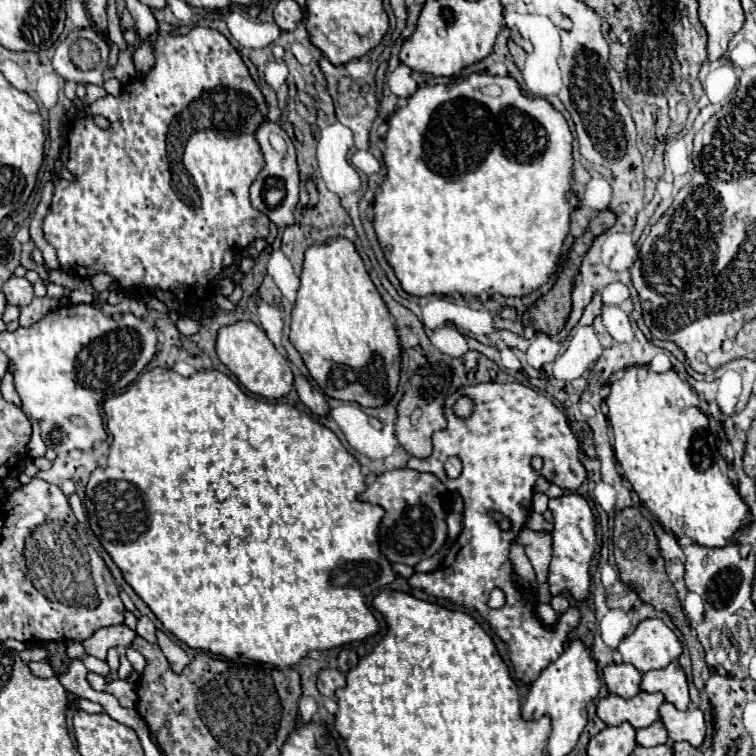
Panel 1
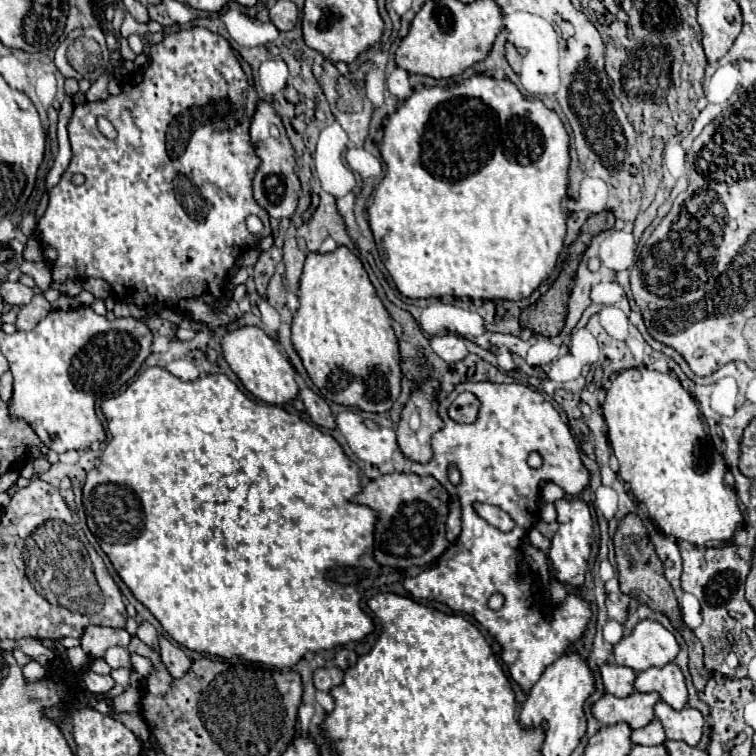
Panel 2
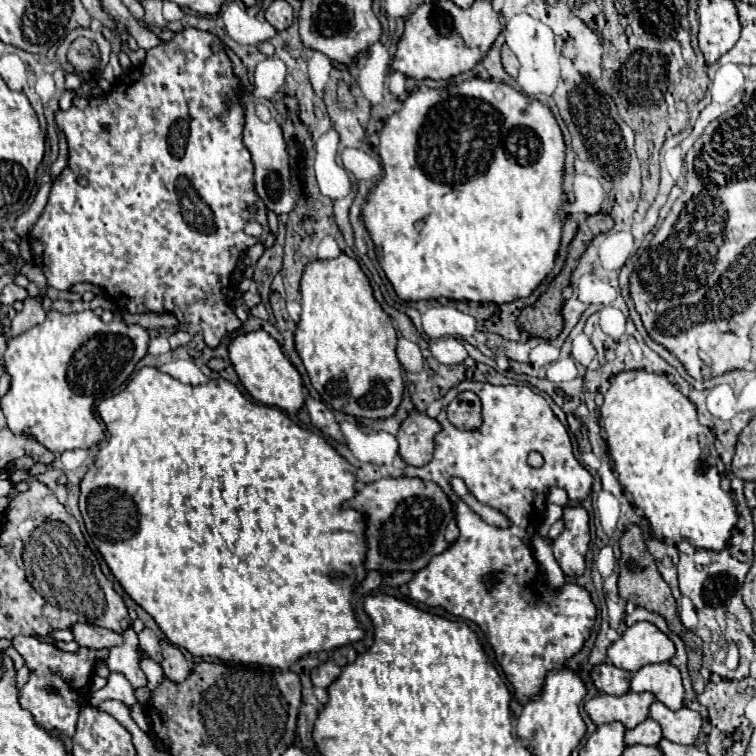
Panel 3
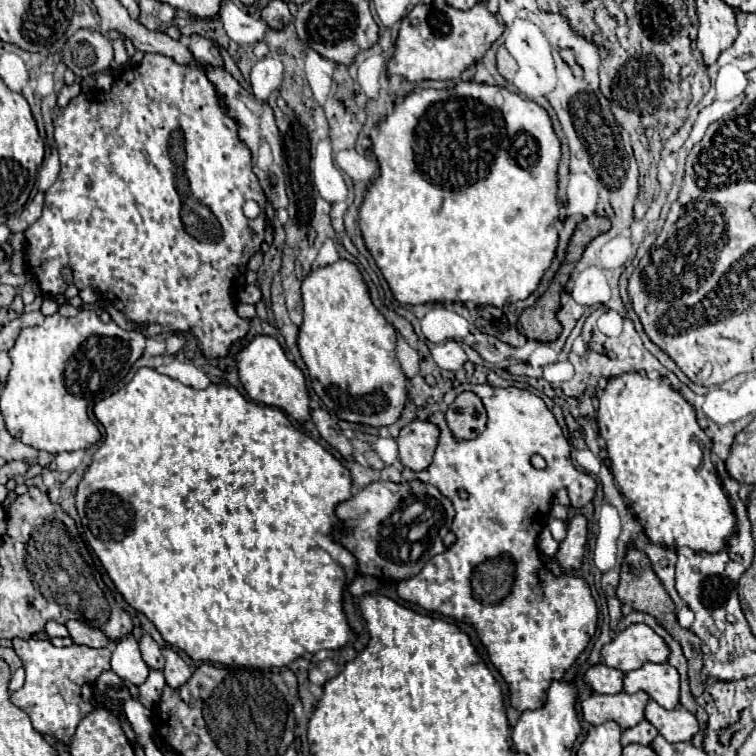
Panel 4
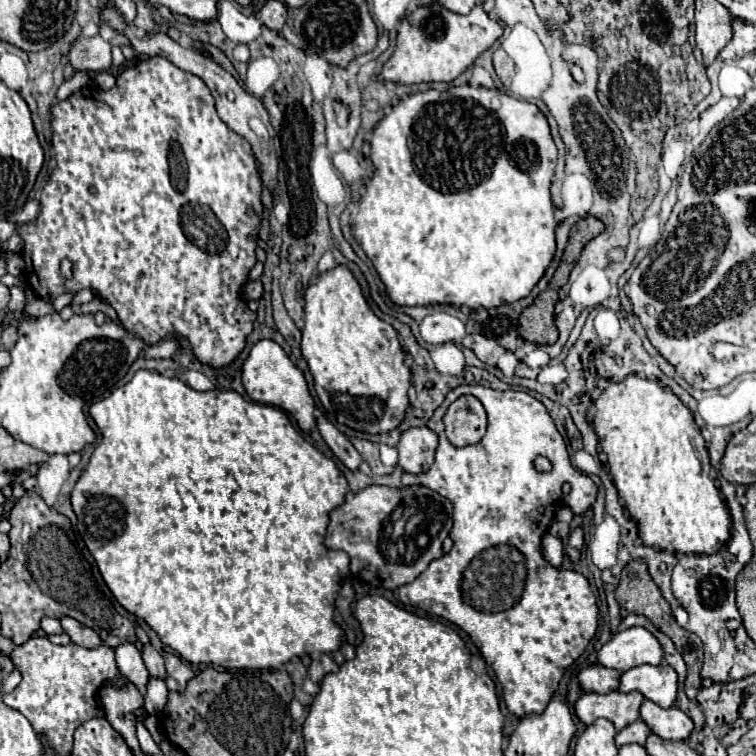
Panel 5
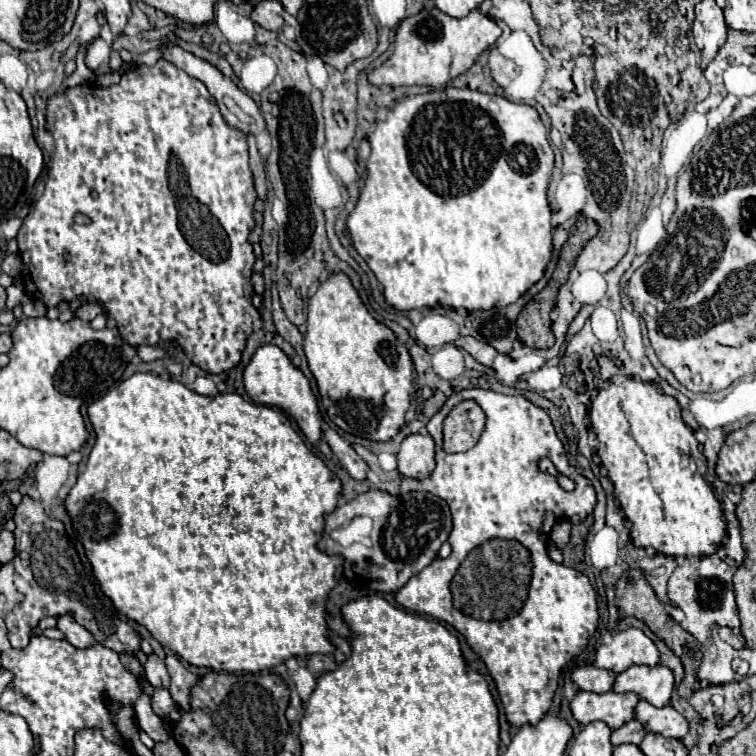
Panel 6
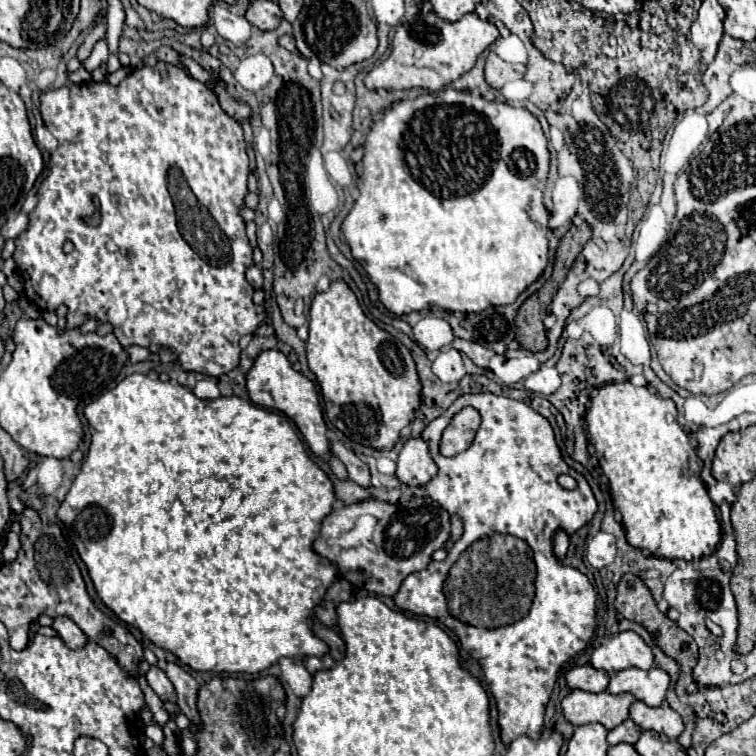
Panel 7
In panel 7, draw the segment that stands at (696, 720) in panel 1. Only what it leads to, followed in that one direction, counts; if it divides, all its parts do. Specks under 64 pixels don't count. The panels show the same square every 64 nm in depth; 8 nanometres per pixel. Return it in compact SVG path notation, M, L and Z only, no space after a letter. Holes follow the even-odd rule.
M634 700L630 706L630 720L634 720L642 730L654 730L668 738L678 738L684 730L680 714L674 712L666 702L652 708L640 700Z

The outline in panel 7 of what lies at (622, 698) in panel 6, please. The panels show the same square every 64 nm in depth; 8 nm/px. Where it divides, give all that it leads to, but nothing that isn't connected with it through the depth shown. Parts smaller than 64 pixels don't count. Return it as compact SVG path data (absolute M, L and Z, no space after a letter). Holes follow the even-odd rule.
M572 690L562 700L562 714L572 726L598 722L612 730L628 718L628 708L634 702L632 694L608 694L608 692L584 692Z

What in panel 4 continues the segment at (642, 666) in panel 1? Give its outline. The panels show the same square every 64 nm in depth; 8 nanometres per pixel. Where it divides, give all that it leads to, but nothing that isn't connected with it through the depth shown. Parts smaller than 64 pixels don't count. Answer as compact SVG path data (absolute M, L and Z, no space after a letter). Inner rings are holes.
M632 624L602 648L602 660L610 668L630 672L646 662L666 662L668 646L646 624Z

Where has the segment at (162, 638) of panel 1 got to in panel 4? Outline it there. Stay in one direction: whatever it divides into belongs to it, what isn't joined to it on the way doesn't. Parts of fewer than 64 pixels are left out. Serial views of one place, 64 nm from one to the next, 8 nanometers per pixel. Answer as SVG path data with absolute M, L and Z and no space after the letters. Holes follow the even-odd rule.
M164 648L162 654L164 654L164 658L166 658L166 666L164 666L166 684L168 684L170 688L180 688L180 686L186 684L188 678L192 676L192 668L190 668L172 648Z

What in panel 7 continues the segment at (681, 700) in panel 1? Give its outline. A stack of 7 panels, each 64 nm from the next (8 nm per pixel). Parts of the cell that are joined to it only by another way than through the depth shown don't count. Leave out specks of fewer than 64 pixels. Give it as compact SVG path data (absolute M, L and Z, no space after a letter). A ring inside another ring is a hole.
M628 668L628 670L610 674L606 692L610 692L610 694L628 692L636 700L640 700L648 706L660 706L666 696L668 682L670 682L670 676L660 668L650 668L648 672L638 670L638 668Z

